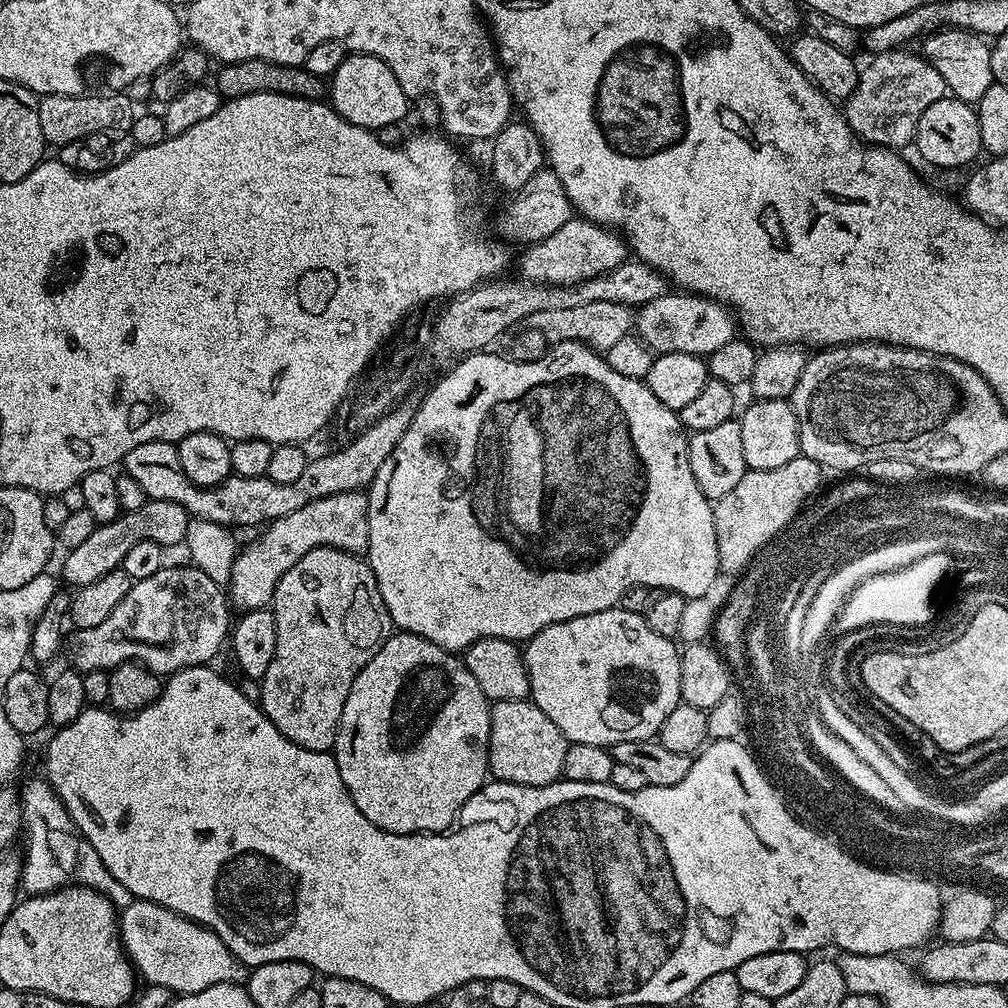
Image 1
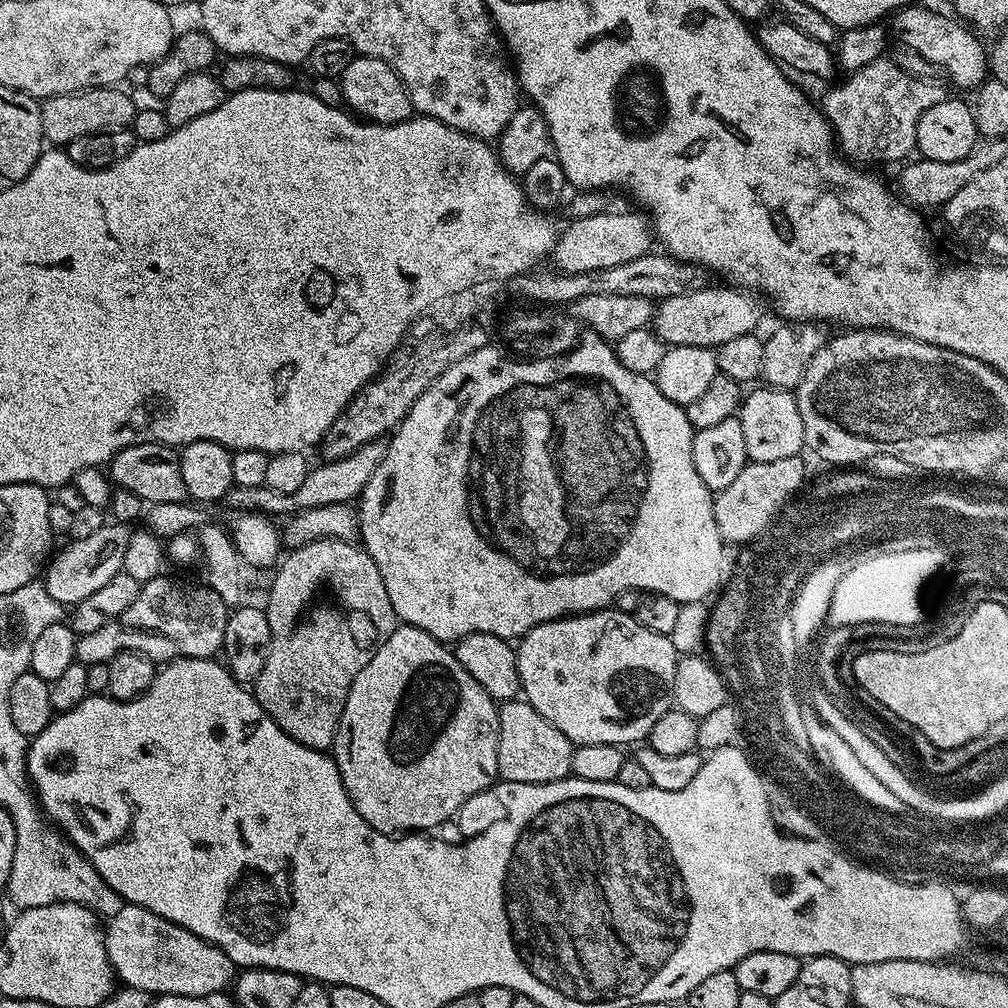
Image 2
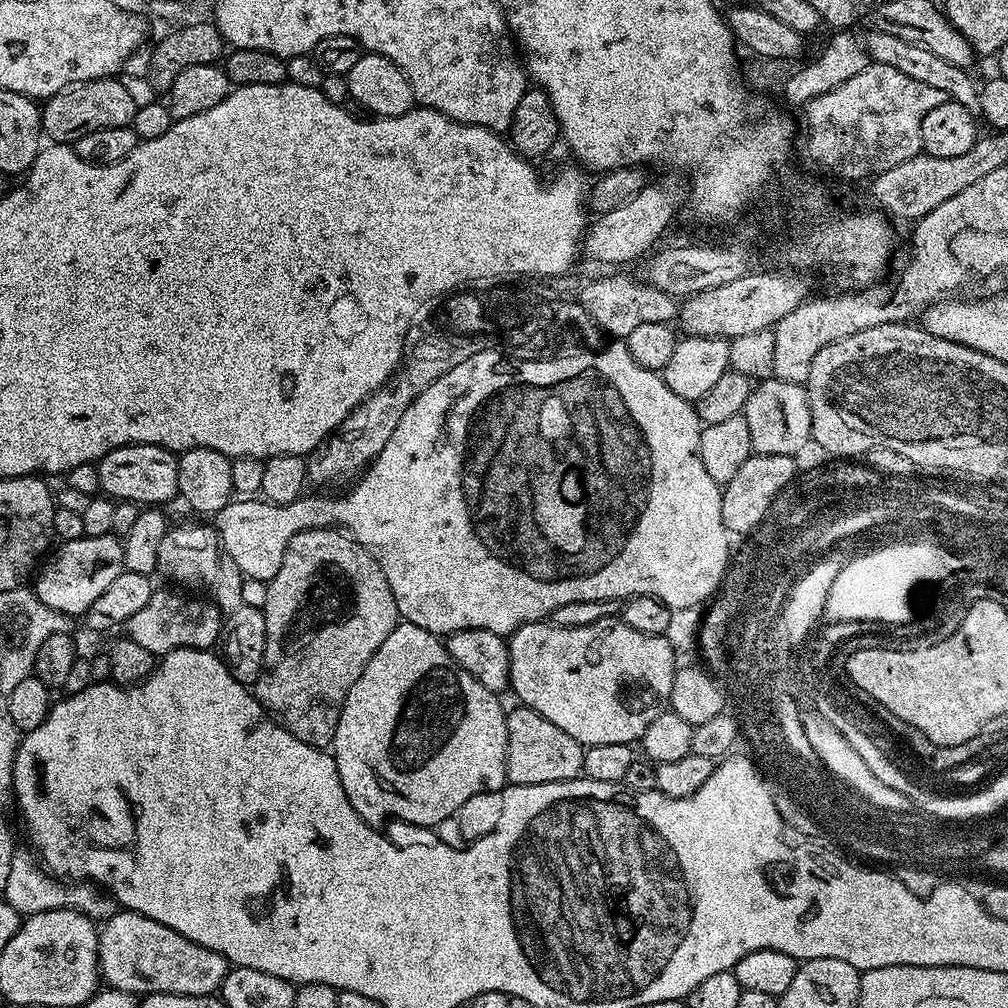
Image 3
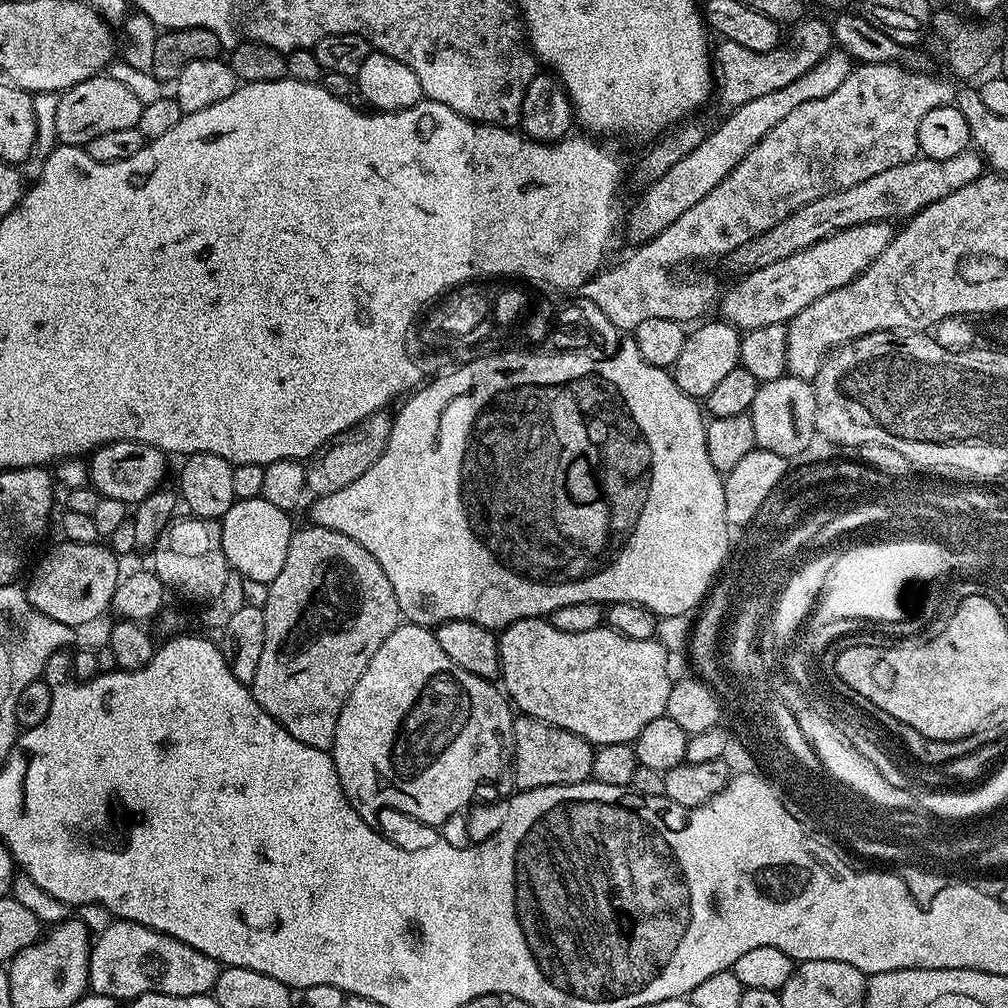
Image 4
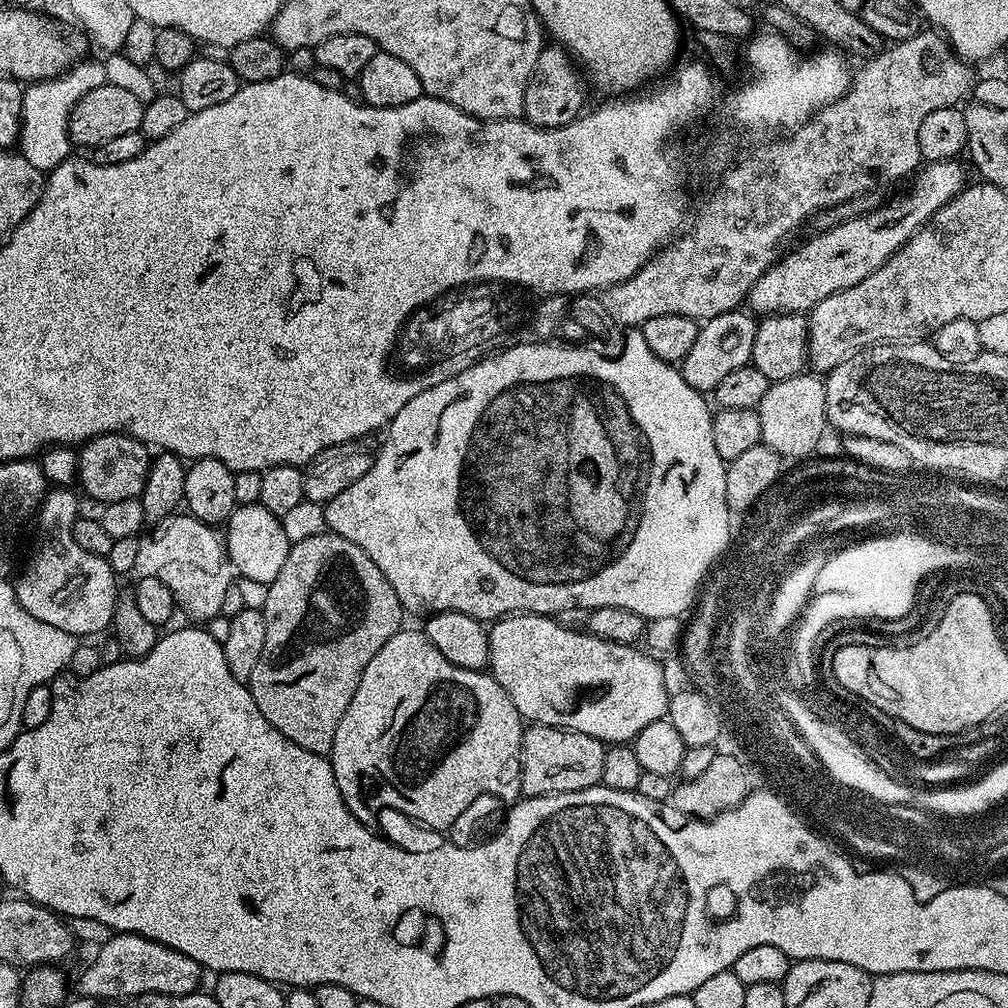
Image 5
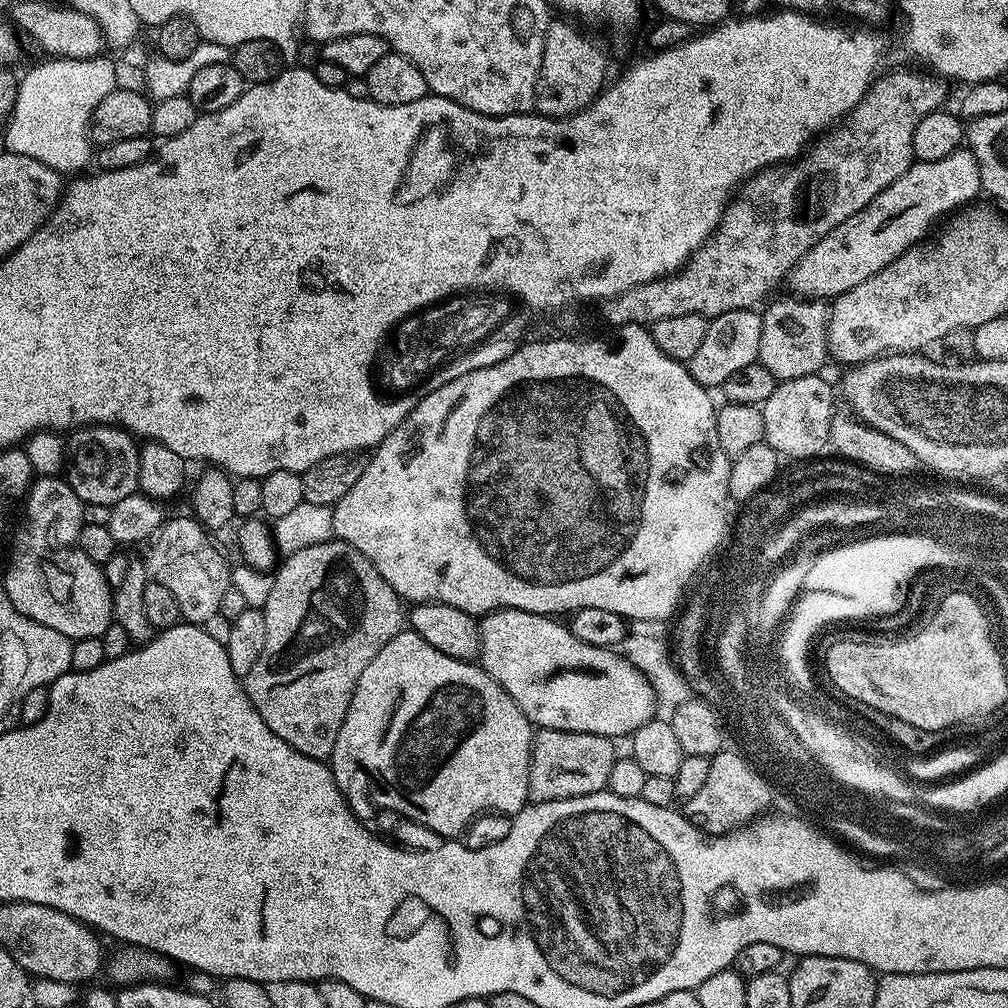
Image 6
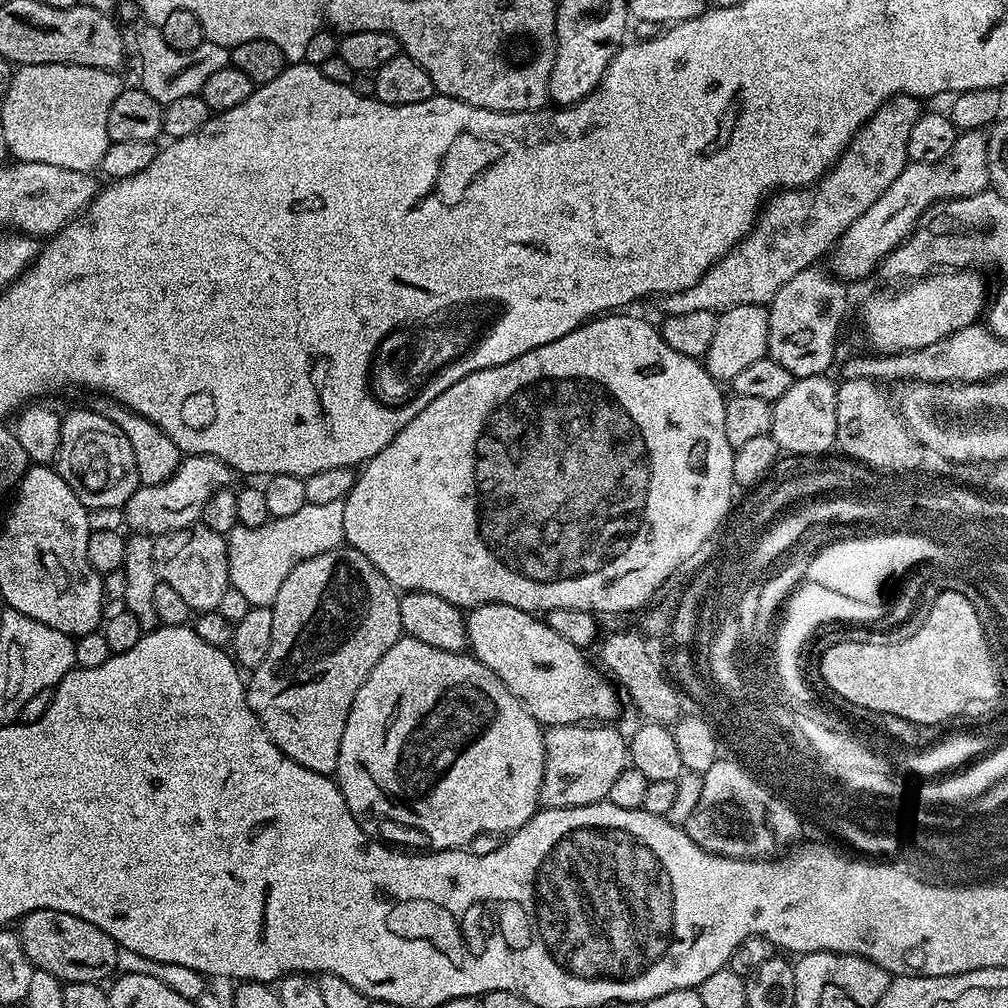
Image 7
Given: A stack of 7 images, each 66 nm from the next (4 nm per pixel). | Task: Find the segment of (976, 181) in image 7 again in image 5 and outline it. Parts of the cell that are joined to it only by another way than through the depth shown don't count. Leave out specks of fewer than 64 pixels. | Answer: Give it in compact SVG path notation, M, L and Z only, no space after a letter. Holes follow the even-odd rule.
M959 159L933 160L925 163L911 177L912 185L905 190L904 196L890 201L889 204L888 201L881 203L880 207L875 208L872 212L863 212L861 216L855 216L852 220L812 234L816 236L810 237L805 244L798 245L789 256L788 253L781 255L775 264L769 266L766 274L762 274L762 278L758 278L758 282L754 282L746 301L747 307L760 318L775 316L781 312L807 314L811 312L815 304L822 302L822 298L830 298L830 294L838 294L842 290L862 282L862 278L874 274L874 270L878 270L878 266L886 263L939 208L946 206L946 202L953 200L963 190L966 186L966 179L964 180L964 168L960 163Z

